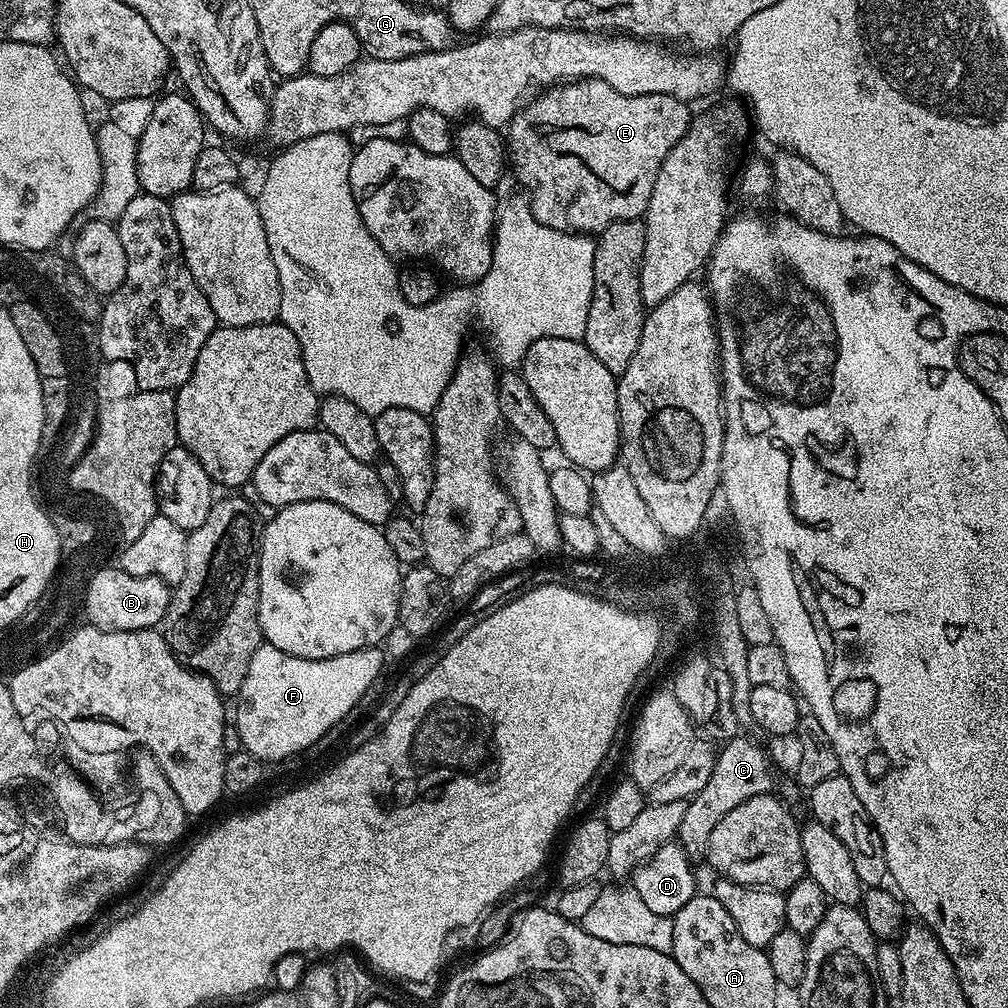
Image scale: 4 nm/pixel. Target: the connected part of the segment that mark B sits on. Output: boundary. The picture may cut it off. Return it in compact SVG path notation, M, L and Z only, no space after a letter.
M119 566L96 570L87 577L88 585L84 588L84 612L91 627L107 632L125 632L163 625L164 615L172 601L172 588L168 584L153 576L138 578L126 574Z

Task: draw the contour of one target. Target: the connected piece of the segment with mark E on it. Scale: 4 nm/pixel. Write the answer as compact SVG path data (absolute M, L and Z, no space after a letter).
M569 80L553 84L551 88L543 89L535 98L529 99L520 111L513 114L506 125L506 156L510 161L510 172L516 175L518 183L524 187L523 195L526 197L530 210L542 226L550 226L555 232L574 232L577 234L599 234L606 226L619 220L638 220L643 217L650 202L654 180L658 177L659 167L670 153L671 148L686 134L689 124L694 119L685 101L674 98L670 94L618 94L614 86L606 86L601 80Z

